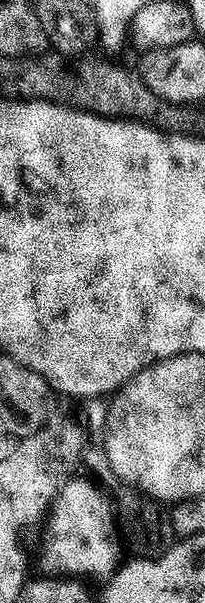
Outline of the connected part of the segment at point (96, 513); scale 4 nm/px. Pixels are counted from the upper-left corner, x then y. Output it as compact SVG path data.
M71 478L59 489L51 501L45 516L43 528L43 549L39 552L40 573L51 578L87 578L83 576L103 576L110 578L120 567L119 540L115 537L117 516L111 513L111 500L91 480L75 480Z

